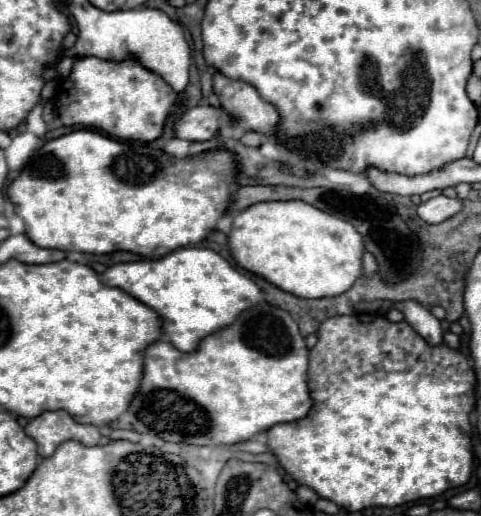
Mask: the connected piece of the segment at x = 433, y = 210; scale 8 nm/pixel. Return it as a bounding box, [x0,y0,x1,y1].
[418,195,462,225]

